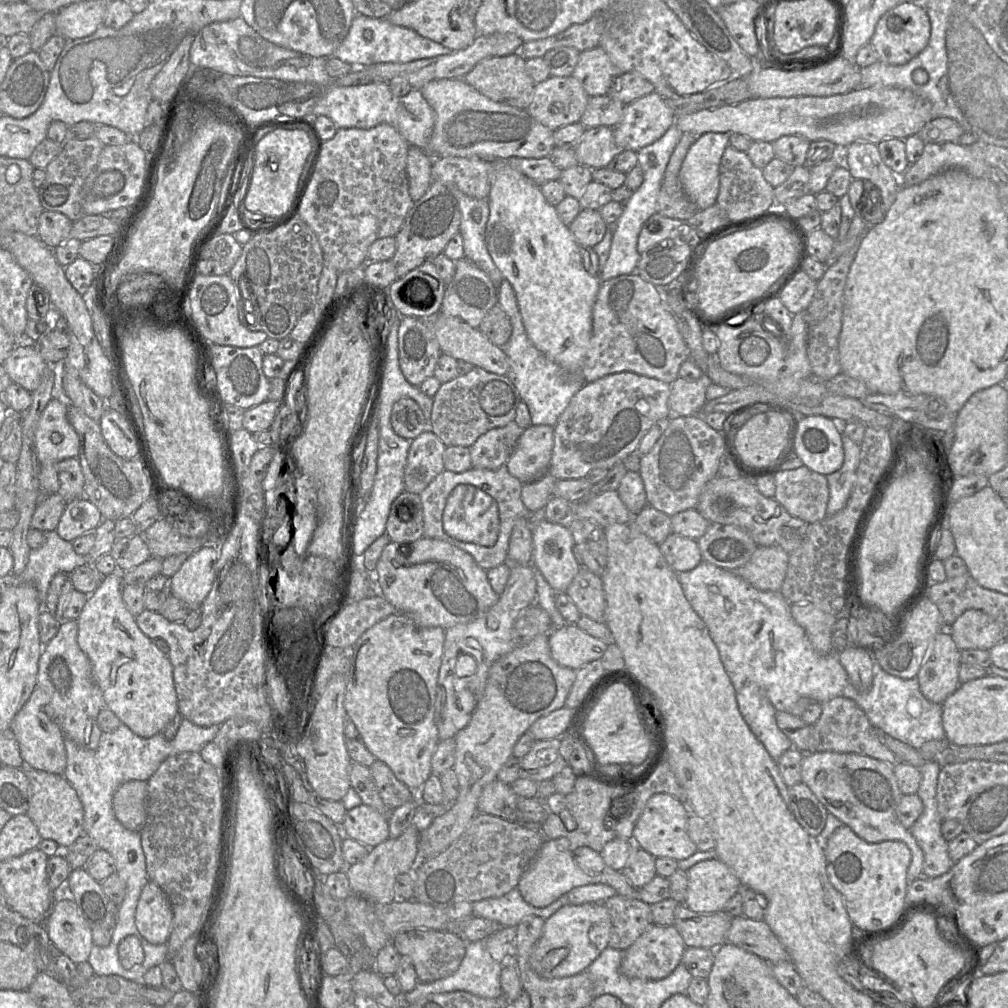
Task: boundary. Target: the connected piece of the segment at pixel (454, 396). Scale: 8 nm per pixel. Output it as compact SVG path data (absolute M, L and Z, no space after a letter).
M475 366L469 373L441 384L433 397L431 430L446 447L470 448L488 430L515 421L516 409L521 401L517 388L507 375L498 375Z

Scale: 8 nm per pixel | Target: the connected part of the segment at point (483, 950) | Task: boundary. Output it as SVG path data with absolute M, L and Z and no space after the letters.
M485 939L476 942L467 942L465 955L458 969L451 975L432 982L417 982L414 989L403 993L401 997L402 1004L412 1004L419 999L436 993L466 991L484 998L497 998L503 995L500 984L500 975L503 964L495 961L489 954Z

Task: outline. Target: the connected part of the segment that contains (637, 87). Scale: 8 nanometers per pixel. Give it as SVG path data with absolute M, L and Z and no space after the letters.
M627 72L612 79L606 95L627 105L654 91L654 85L644 76L637 72Z

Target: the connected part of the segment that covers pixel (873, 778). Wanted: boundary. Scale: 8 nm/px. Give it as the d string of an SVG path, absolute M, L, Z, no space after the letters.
M814 752L803 755L801 781L809 787L828 813L850 827L864 841L904 842L911 851L908 882L923 877L923 851L910 830L896 816L896 808L903 794L898 787L892 765L855 753Z

